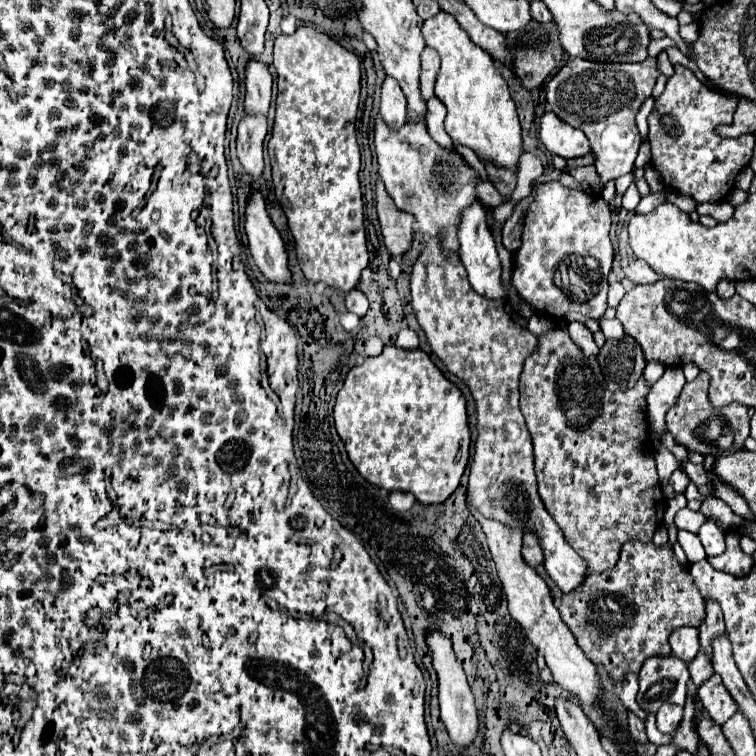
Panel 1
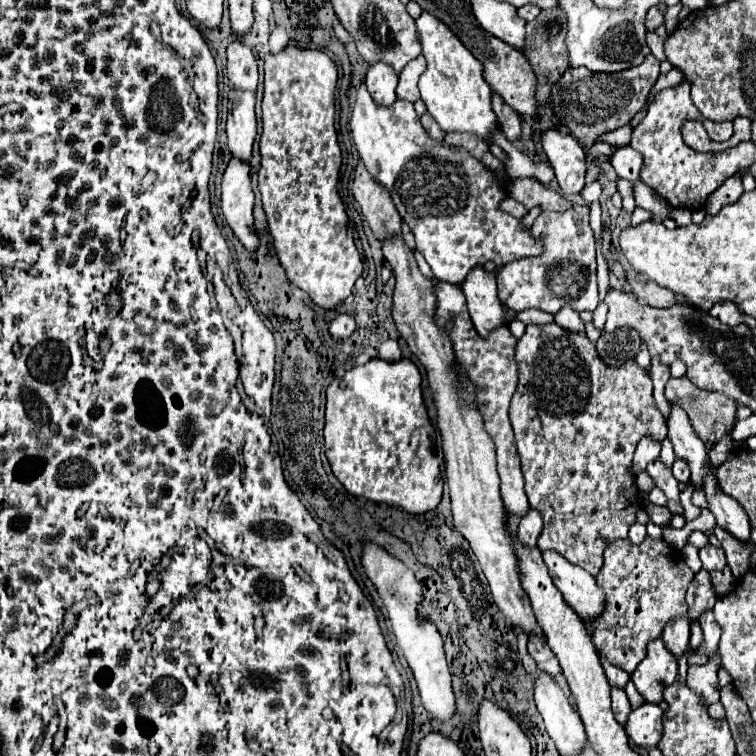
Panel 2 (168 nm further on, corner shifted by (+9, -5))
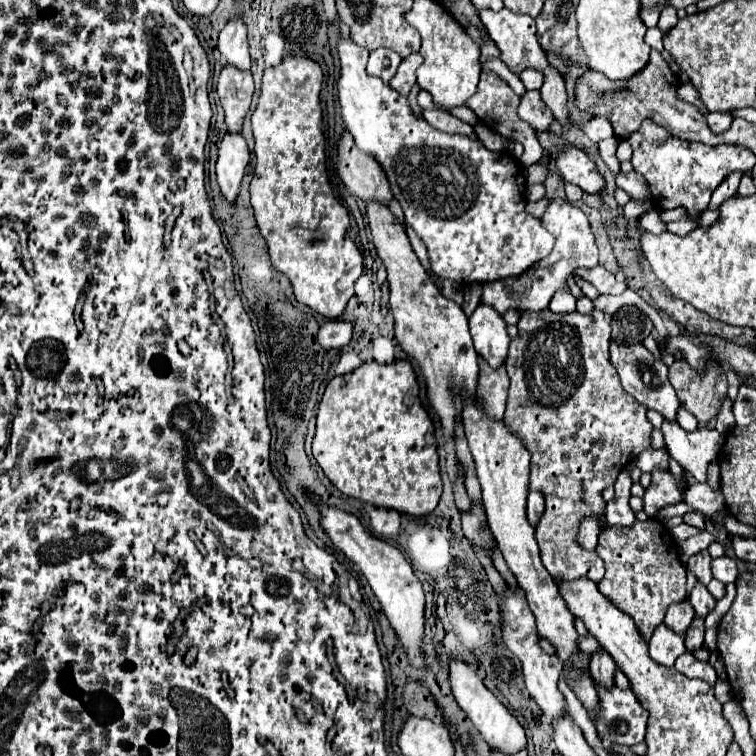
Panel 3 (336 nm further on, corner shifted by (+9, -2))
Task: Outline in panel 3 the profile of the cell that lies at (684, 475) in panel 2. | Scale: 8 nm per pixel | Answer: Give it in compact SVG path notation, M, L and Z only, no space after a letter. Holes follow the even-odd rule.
M663 422L665 446L673 460L681 464L681 468L693 476L697 482L707 480L707 464L717 458L723 446L723 434L717 430L701 426L697 432L685 432L679 424Z

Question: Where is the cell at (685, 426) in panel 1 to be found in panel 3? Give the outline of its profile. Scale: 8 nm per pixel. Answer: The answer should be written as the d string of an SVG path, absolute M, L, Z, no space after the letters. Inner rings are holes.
M675 360L669 368L669 382L673 384L681 404L699 420L699 424L713 424L727 398L727 378L721 366L709 364L709 370L699 376L685 360Z

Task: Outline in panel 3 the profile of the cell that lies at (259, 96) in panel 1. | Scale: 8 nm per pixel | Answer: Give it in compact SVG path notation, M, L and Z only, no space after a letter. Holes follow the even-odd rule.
M231 20L221 32L219 32L219 44L217 44L221 56L227 60L227 64L237 66L239 70L251 70L251 56L249 56L249 44L247 44L247 26L243 20Z

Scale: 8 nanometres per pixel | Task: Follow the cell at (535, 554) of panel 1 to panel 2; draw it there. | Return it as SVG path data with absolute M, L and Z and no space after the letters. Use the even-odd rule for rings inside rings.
M529 509L521 521L519 521L519 529L517 529L517 537L523 545L527 547L535 547L537 545L537 537L543 529L543 517L537 509Z

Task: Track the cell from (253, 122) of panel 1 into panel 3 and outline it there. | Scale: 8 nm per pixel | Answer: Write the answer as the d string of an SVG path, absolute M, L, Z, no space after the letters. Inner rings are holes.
M225 66L221 70L217 92L221 98L221 106L225 110L225 124L231 134L239 134L243 128L243 120L249 112L253 98L253 78L251 72L237 70L233 66Z

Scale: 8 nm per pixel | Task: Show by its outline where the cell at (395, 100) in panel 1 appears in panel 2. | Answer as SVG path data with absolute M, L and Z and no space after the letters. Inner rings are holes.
M385 63L369 65L367 89L375 101L381 101L383 105L391 105L397 99L395 87L397 87L397 73L389 65Z

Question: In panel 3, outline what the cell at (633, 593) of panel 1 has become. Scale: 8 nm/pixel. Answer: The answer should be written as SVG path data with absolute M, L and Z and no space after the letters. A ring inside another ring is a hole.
M657 518L635 522L631 528L609 526L599 534L597 554L605 562L605 596L609 596L619 610L635 620L641 636L649 642L653 630L663 622L667 608L685 600L687 570L681 564L665 526Z

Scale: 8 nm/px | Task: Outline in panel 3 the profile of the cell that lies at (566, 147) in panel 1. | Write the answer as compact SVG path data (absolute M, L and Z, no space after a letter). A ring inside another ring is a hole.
M569 146L555 156L555 166L565 184L575 184L585 192L601 192L605 180L597 172L595 162L577 146Z

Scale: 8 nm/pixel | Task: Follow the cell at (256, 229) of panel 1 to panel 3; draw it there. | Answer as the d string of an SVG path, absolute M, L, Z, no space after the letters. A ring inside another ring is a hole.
M225 134L219 146L217 160L217 182L223 198L229 204L235 204L239 188L249 164L249 148L241 134Z

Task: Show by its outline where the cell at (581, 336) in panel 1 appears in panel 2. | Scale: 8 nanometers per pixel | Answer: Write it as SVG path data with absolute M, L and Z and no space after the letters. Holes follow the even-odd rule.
M565 307L559 313L555 313L553 317L555 317L557 325L561 325L561 327L565 327L569 331L585 331L585 325L583 325L583 321L581 321L581 317L579 317L579 313L575 309Z

